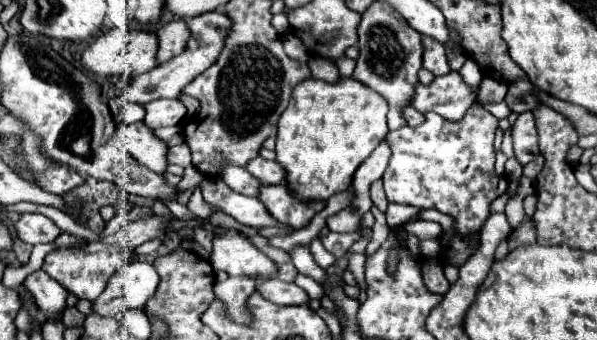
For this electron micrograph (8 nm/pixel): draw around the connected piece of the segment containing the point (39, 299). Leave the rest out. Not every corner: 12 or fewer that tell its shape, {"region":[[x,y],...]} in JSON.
{"region":[[36,270],[24,280],[52,322],[62,320],[68,292]]}

